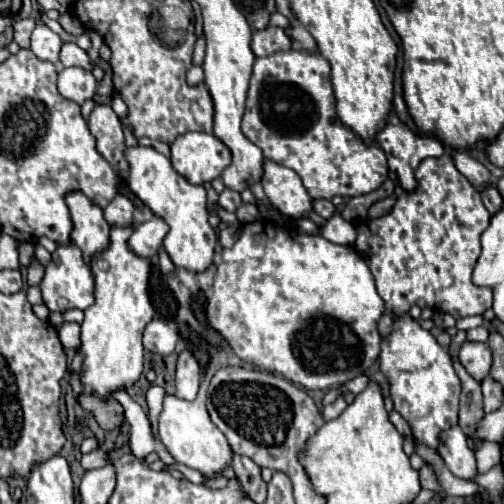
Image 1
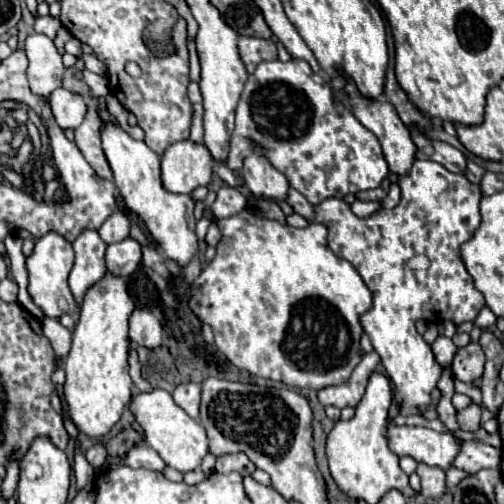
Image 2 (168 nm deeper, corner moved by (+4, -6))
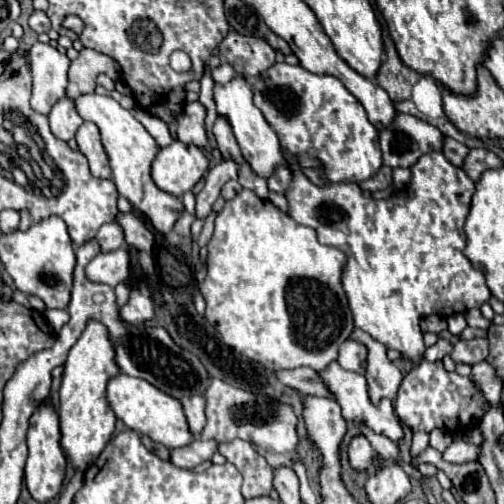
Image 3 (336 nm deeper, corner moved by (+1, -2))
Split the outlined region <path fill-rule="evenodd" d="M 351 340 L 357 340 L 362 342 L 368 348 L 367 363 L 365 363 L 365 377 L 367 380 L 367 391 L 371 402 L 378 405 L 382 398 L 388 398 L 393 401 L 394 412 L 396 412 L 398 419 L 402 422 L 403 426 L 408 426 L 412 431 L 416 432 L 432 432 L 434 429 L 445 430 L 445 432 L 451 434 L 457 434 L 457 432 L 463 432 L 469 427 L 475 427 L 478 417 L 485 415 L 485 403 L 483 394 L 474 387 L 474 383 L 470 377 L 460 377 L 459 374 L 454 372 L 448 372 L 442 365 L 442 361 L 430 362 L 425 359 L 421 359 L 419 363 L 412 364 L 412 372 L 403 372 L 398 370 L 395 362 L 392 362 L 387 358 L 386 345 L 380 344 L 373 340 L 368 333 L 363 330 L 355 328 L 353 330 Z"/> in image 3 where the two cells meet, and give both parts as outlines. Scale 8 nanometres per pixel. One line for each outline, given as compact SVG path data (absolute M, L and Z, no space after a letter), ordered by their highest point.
M355 328L351 340L362 342L368 348L367 363L365 363L365 377L367 391L371 402L378 405L382 398L391 401L397 398L399 386L402 383L404 372L396 368L398 364L387 358L386 345L373 340L368 333Z
M421 359L419 363L410 366L412 372L404 372L393 407L403 426L408 426L412 431L429 433L440 429L457 434L469 427L475 427L478 417L485 415L487 401L474 387L472 379L460 377L456 371L448 372L442 363L440 360L430 362Z

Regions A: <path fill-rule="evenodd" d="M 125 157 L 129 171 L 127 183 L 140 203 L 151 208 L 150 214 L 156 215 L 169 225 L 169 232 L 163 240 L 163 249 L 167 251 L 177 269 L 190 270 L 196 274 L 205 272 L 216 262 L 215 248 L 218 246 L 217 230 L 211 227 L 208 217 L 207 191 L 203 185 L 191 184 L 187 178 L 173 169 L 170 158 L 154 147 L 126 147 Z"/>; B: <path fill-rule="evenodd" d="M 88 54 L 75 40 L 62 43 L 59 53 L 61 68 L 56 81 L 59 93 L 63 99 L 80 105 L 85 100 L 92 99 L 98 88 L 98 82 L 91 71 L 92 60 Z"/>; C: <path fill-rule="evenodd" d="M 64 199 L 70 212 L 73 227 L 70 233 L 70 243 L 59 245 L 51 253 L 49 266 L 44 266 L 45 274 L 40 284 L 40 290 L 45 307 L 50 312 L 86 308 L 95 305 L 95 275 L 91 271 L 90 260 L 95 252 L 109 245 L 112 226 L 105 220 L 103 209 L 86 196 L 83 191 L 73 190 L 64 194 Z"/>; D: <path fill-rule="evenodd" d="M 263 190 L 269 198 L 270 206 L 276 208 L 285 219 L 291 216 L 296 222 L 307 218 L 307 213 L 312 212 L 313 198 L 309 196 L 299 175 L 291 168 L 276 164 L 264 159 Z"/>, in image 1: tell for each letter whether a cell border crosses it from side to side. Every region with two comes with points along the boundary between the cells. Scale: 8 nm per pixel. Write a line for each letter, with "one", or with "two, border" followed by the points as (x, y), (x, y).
A: one
B: two, border (61, 67), (75, 65), (90, 71)
C: two, border (71, 242), (80, 250), (82, 257), (89, 263)
D: one

